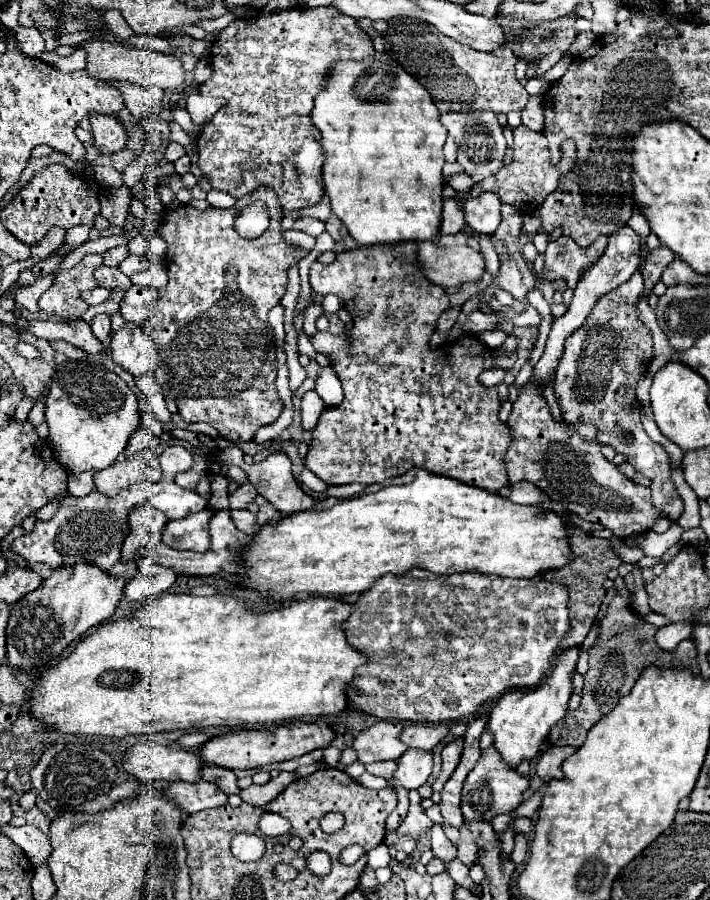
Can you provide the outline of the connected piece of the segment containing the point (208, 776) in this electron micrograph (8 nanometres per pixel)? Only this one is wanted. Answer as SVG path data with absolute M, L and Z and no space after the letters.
M204 764L204 768L202 768L202 780L214 782L224 794L240 794L240 788L236 784L236 776L228 768Z

